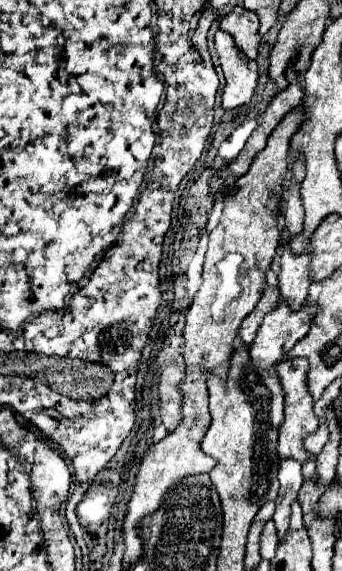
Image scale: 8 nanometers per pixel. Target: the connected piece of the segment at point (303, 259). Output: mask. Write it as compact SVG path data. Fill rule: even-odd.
M282 241L281 273L279 273L279 289L281 297L287 299L293 307L299 307L307 299L307 291L312 283L310 276L309 253L295 255L291 253L287 243Z

